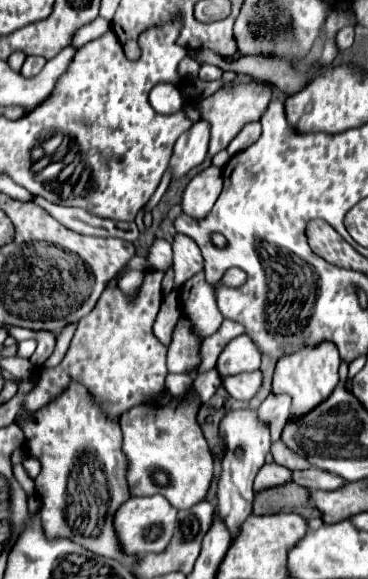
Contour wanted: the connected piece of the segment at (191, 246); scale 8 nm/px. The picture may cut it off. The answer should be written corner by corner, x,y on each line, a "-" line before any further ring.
175,234
173,240
173,290
177,290
185,280
203,270
203,256
197,242
185,234

